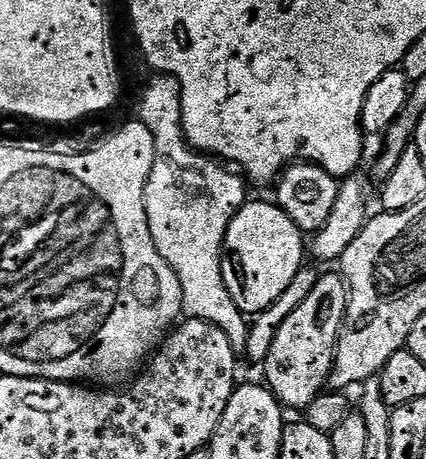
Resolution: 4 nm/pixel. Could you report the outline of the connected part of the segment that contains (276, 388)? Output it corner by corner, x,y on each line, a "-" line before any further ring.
337,271
330,272
327,276
319,275
316,286
312,286
312,294
308,294
308,298
304,298
302,305
284,322
284,326
280,326
276,342
272,342
272,351
264,365
264,384
274,393
279,404
287,409
305,410
327,391
330,372
334,369
338,339
342,326
346,323
349,297
346,281

